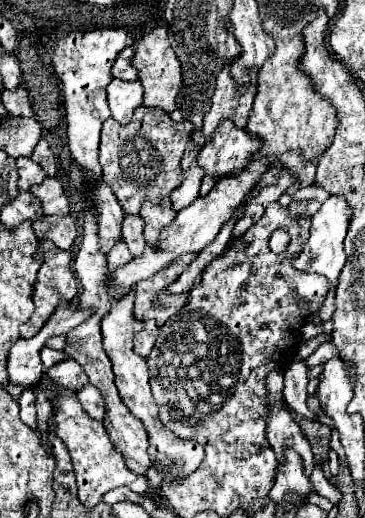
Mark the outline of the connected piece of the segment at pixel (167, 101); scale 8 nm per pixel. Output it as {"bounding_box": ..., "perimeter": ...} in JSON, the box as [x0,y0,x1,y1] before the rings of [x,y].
{"bounding_box":[133,27,183,113],"perimeter":[[[157,27],[153,29],[149,35],[145,35],[137,47],[135,47],[135,55],[133,55],[133,67],[139,71],[139,81],[143,83],[145,89],[145,97],[143,97],[143,105],[145,107],[161,107],[167,113],[175,111],[175,97],[183,85],[181,81],[181,63],[177,59],[177,55],[173,53],[171,45],[169,45],[169,37],[167,37],[167,29],[165,27]]]}

